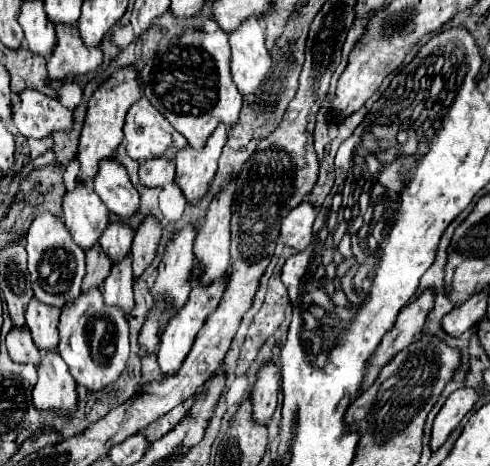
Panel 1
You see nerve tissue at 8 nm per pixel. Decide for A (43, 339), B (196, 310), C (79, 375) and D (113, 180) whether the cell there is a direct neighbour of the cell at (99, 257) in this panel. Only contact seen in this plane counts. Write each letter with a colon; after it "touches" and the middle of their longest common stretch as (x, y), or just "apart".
A: apart
B: apart
C: touches (91, 288)
D: apart

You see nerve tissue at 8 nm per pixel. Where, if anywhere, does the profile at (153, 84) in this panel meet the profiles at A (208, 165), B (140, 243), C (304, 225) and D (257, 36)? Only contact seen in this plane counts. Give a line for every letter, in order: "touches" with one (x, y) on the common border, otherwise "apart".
A: touches (208, 137)
B: apart
C: apart
D: touches (230, 67)

